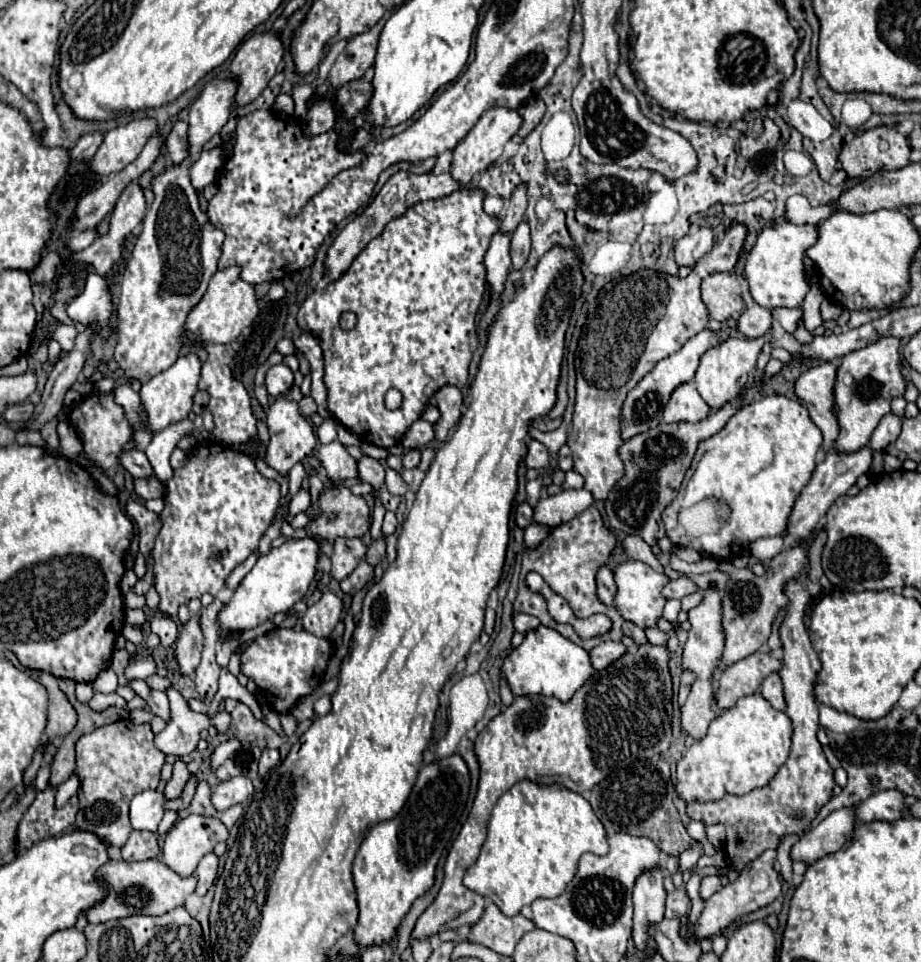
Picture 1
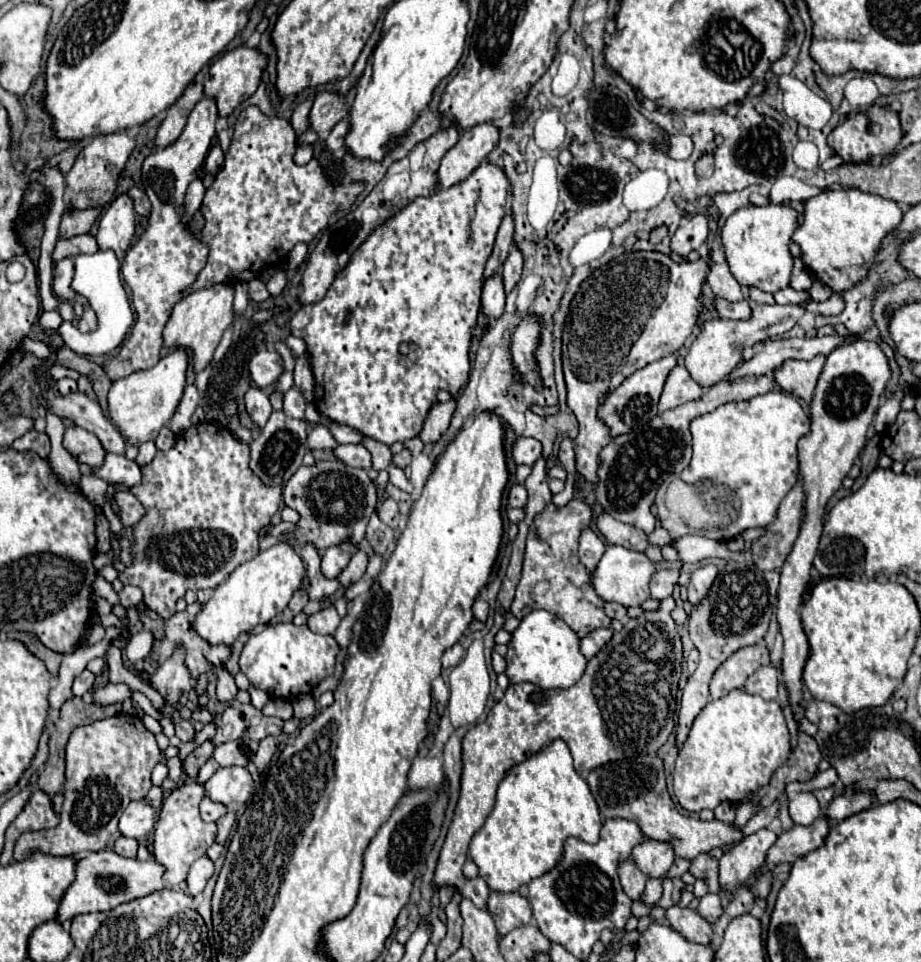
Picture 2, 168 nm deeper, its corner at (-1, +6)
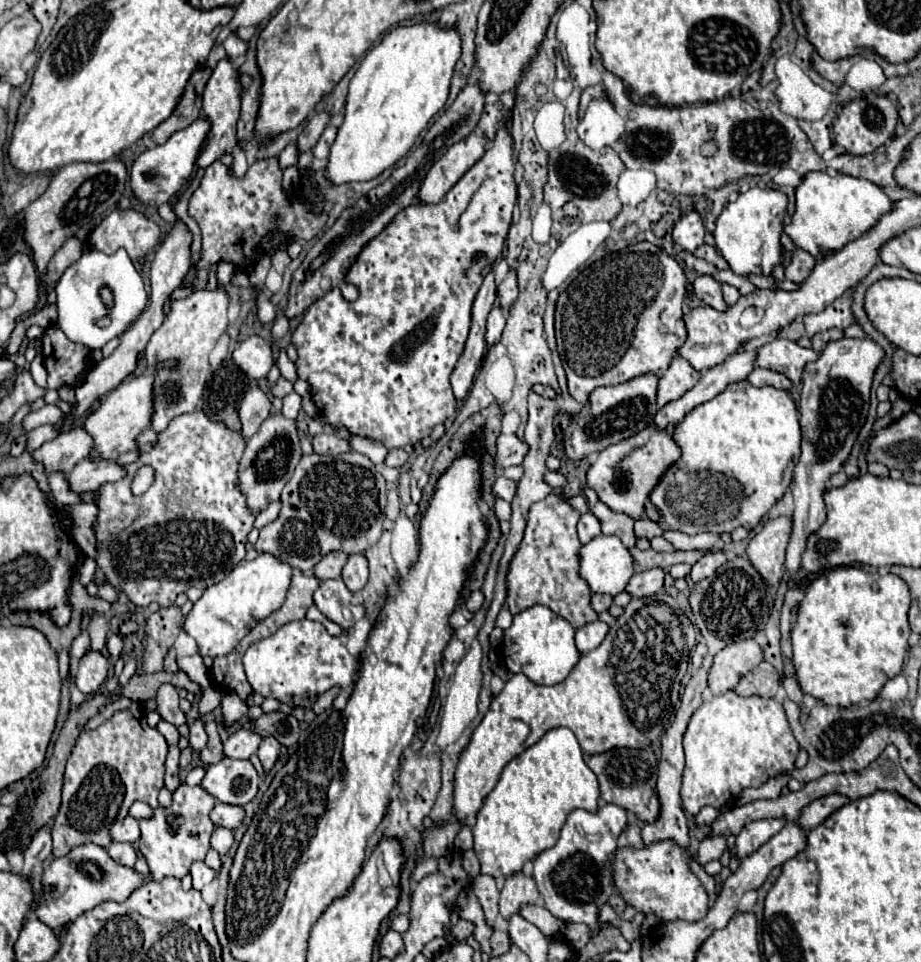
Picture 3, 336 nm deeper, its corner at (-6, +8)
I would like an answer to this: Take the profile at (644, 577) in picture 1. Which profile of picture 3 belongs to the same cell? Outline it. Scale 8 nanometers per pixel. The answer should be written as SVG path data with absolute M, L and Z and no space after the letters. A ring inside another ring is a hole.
M597 535L579 549L579 575L595 593L617 595L633 575L633 557L613 535Z

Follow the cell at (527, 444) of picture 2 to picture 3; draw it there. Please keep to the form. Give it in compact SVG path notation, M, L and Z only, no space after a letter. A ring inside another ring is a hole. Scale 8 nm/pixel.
M499 435L495 441L497 453L495 453L495 469L501 471L505 467L511 465L521 465L525 453L527 453L527 445L517 439L517 435Z

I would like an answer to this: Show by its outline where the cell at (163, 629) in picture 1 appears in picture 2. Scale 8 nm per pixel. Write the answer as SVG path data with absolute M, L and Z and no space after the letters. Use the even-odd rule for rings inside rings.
M142 629L140 633L132 635L128 645L126 645L126 657L130 663L138 663L142 661L144 657L150 655L150 649L152 649L152 643L154 643L154 635L150 629Z

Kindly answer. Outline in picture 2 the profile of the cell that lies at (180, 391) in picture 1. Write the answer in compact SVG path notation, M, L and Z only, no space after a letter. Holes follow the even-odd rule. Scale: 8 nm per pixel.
M176 349L162 357L158 365L146 371L136 371L124 379L112 381L108 393L108 415L120 433L128 437L128 443L144 443L158 437L160 429L176 413L178 401L182 399L186 387L188 355L182 349Z

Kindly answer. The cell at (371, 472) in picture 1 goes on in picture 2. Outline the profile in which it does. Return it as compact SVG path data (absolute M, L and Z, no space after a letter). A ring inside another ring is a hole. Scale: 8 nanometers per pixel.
M358 443L358 445L338 445L334 449L334 455L350 467L360 467L360 469L372 467L372 455L362 443Z

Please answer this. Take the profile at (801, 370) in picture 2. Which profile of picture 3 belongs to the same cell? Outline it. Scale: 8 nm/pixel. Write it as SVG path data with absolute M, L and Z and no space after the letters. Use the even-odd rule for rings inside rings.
M773 339L757 351L755 367L765 367L787 375L795 385L801 383L801 373L807 361L815 361L819 355L813 349L803 349L789 339Z

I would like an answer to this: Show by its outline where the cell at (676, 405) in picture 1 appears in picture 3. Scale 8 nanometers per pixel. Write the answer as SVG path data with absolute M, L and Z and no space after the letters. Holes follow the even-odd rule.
M675 355L673 361L671 361L671 365L669 365L669 369L659 379L659 387L657 387L657 407L663 407L665 403L679 399L697 381L699 381L699 373L683 357Z

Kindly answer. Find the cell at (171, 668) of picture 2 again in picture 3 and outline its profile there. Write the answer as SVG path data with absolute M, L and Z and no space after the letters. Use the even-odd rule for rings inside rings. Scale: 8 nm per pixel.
M169 683L161 685L155 701L157 701L157 711L163 721L173 723L175 727L185 723L185 713L179 709L179 695L173 685L169 685Z

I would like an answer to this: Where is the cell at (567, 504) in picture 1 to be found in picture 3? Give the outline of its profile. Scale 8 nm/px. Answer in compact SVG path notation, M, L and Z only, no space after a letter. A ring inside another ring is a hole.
M495 499L495 517L499 519L499 521L507 521L509 517L511 517L511 505L507 503L507 501L503 501L503 499Z

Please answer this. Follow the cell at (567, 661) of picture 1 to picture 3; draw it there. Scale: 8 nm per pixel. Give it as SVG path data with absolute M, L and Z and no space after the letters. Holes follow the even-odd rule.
M535 605L527 611L513 615L513 623L503 631L501 655L503 663L511 673L525 673L531 681L539 685L557 685L579 661L579 651L575 647L575 629L561 615L555 615L549 607Z

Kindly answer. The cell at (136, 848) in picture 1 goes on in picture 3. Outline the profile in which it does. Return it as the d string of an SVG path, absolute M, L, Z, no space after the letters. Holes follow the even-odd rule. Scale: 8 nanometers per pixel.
M111 843L107 847L107 853L111 855L111 859L115 859L119 865L125 865L125 867L133 867L133 863L137 859L131 843Z

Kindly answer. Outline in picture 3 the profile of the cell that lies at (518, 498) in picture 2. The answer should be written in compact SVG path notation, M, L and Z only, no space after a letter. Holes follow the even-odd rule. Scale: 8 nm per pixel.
M499 475L499 477L495 479L495 483L493 483L491 489L493 489L493 493L495 493L497 497L501 497L501 499L505 499L505 501L511 501L513 495L515 495L517 483L511 481L511 479L505 479L503 475Z

